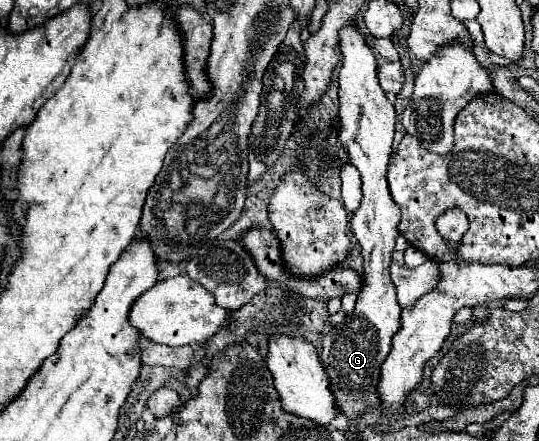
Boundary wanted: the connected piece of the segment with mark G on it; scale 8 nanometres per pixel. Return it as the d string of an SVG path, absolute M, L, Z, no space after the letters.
M346 26L344 32L340 32L340 52L342 52L342 68L340 68L340 132L338 132L338 142L340 146L348 152L350 162L358 168L362 176L362 204L354 212L350 220L350 230L356 236L356 240L362 246L362 256L364 256L364 292L360 292L354 312L344 318L342 324L332 328L326 338L324 338L324 350L320 354L324 368L328 368L328 374L332 376L332 392L336 392L336 400L340 400L340 412L346 414L348 418L360 418L364 412L370 412L378 406L378 394L376 386L380 380L380 366L384 358L390 352L390 340L400 328L400 304L396 302L396 290L388 274L388 266L392 262L392 252L394 252L394 242L400 224L400 208L394 204L390 192L388 192L388 182L386 182L386 172L388 172L388 160L392 154L392 140L394 140L396 113L394 106L386 100L386 94L382 86L378 84L378 70L376 70L376 58L372 50L366 46L364 36L356 32L356 28Z

